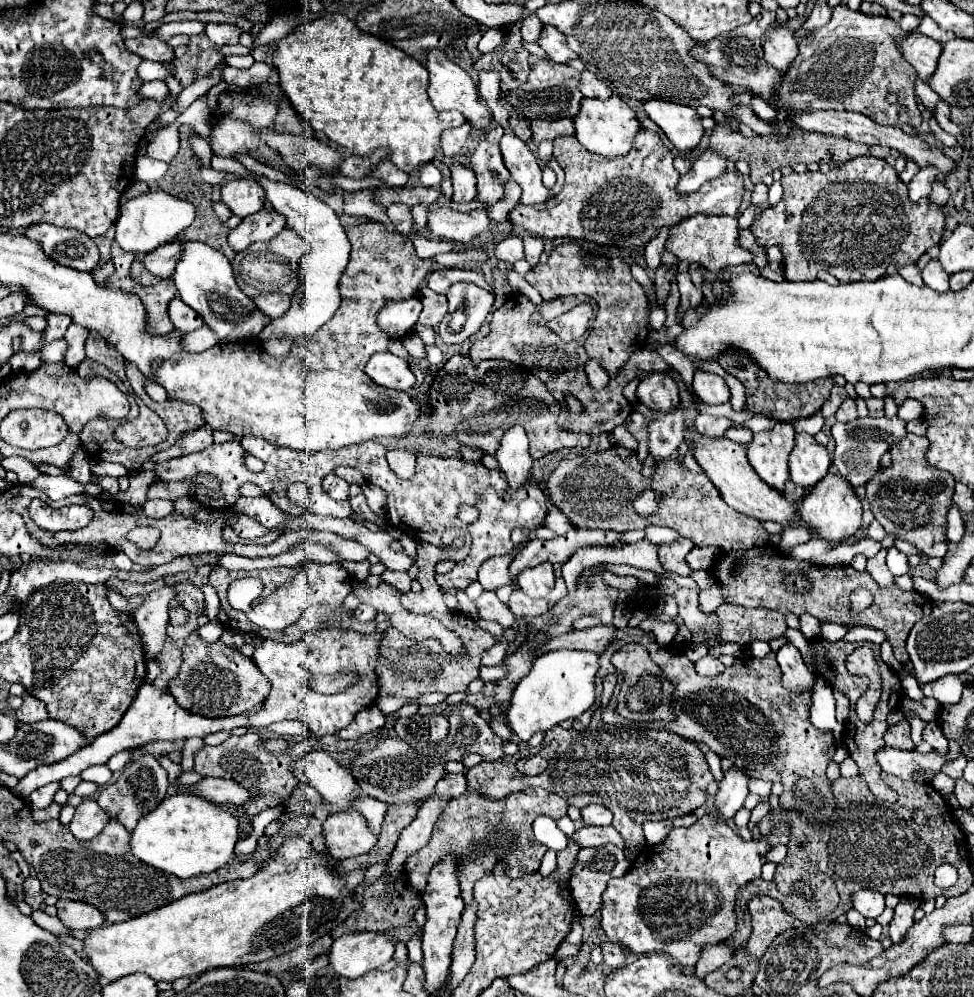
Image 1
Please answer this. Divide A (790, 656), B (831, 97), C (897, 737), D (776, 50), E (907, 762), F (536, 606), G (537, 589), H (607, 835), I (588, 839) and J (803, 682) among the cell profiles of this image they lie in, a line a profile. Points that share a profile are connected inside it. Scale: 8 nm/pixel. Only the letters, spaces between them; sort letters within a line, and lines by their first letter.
A J
B
C
D
E
F
G
H I

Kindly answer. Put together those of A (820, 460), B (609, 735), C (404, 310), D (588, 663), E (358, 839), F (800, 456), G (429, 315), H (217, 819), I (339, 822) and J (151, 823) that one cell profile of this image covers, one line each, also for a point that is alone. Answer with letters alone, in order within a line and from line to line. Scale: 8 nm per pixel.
A F
B
C
D
E I
G
H J

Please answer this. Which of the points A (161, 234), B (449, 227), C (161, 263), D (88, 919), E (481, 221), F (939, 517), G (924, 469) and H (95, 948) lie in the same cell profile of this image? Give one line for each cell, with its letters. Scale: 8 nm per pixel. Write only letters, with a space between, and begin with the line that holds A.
A
B E
C
D
F G
H

